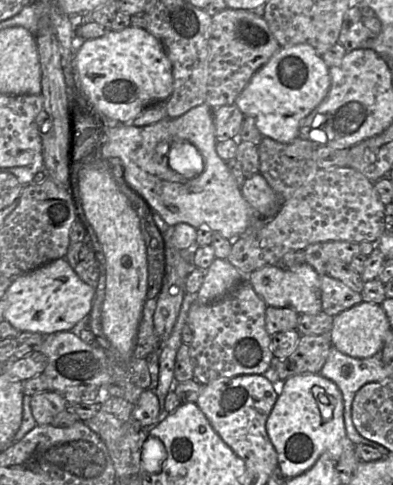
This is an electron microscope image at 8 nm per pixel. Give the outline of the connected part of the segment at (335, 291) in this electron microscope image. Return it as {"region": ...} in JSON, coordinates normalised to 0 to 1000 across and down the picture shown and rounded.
{"region":[[[837,567],[814,571],[819,641],[852,654],[924,623],[921,606]]]}

